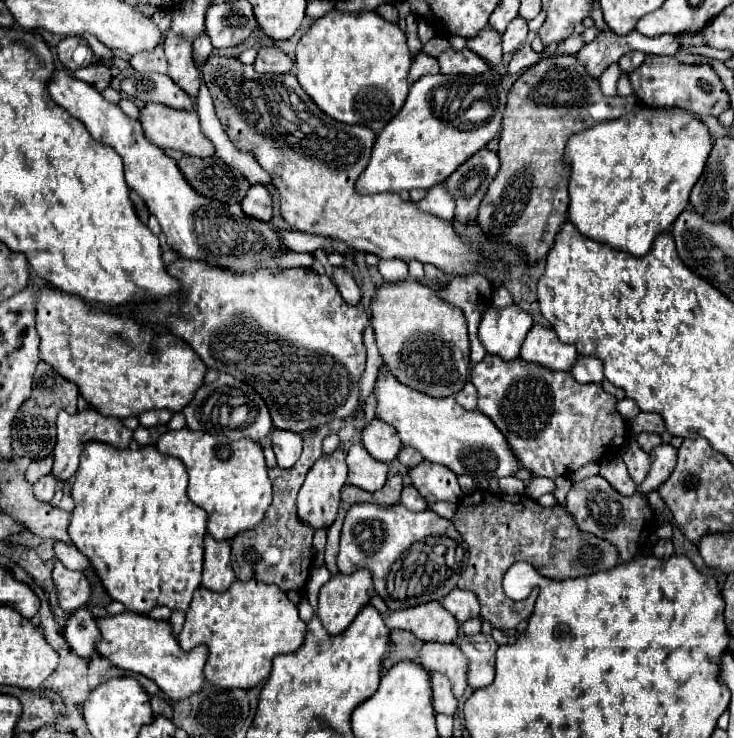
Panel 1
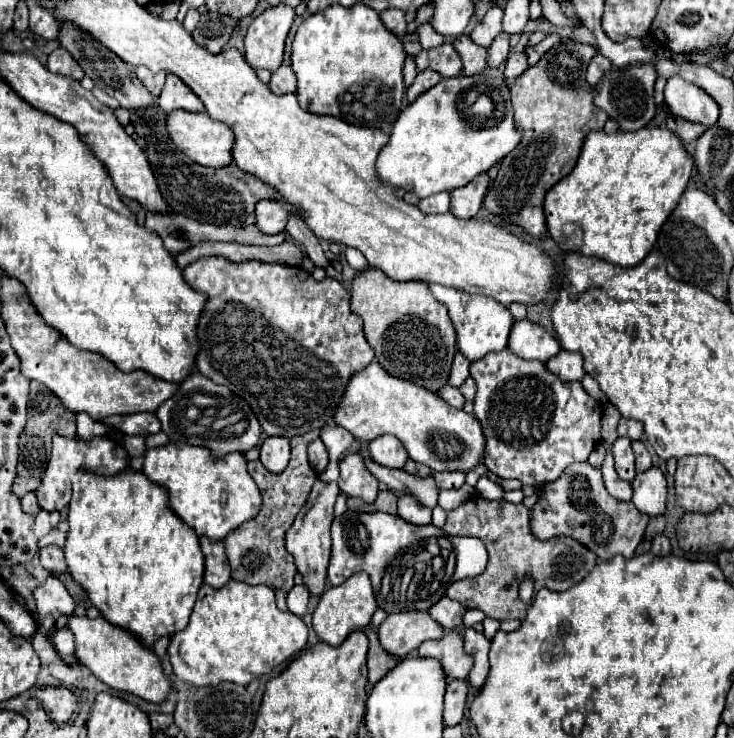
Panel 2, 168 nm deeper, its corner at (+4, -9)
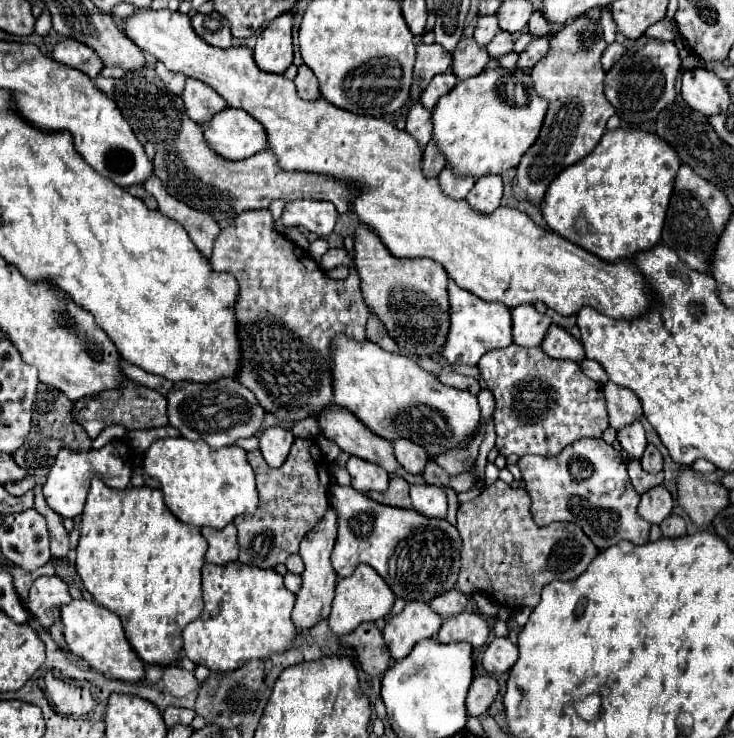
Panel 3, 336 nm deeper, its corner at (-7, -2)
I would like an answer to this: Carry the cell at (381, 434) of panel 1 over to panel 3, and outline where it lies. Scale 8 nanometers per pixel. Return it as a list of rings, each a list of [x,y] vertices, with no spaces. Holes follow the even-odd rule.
[[[399,438],[393,442],[393,448],[395,448],[395,458],[399,460],[399,464],[411,472],[411,474],[421,474],[423,472],[423,466],[429,458],[429,454],[415,442],[407,440],[407,438]]]

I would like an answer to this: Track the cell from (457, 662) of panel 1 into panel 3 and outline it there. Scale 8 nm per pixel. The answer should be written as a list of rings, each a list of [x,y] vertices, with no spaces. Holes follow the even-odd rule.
[[[463,612],[455,618],[447,618],[437,634],[437,640],[443,644],[449,642],[469,642],[473,650],[483,646],[487,642],[489,628],[487,620],[481,614],[469,614]]]

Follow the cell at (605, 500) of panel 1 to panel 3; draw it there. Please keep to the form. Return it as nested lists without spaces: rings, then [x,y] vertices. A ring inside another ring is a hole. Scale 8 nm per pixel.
[[[583,438],[583,442],[567,446],[567,450],[555,458],[521,458],[519,468],[525,478],[525,488],[533,498],[533,520],[539,526],[573,522],[595,542],[595,546],[599,546],[599,550],[605,550],[619,540],[629,540],[633,544],[649,542],[651,524],[637,512],[639,494],[629,482],[621,454],[607,442]]]

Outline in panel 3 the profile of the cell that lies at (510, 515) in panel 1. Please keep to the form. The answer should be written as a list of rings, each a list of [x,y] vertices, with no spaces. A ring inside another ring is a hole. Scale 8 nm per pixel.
[[[497,480],[493,484],[485,484],[481,494],[471,502],[459,506],[457,512],[457,530],[463,540],[461,550],[461,572],[457,578],[457,588],[465,594],[485,592],[499,600],[505,608],[535,608],[539,602],[541,588],[553,580],[575,580],[579,574],[587,570],[591,560],[599,554],[599,548],[585,536],[585,532],[575,524],[555,522],[551,526],[537,526],[531,518],[531,496],[521,486],[505,484]]]

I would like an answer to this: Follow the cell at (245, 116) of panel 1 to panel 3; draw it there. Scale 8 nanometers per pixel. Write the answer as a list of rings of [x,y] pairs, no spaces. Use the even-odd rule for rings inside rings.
[[[135,8],[131,16],[123,18],[123,30],[135,46],[139,46],[143,52],[153,54],[167,66],[167,70],[183,72],[185,76],[209,84],[231,108],[243,108],[249,112],[265,128],[267,148],[275,154],[281,170],[331,176],[357,190],[349,206],[353,218],[359,224],[371,228],[395,258],[431,258],[439,262],[449,278],[453,278],[461,288],[473,292],[483,300],[503,302],[511,308],[541,300],[565,316],[575,314],[581,306],[591,306],[611,318],[637,318],[643,310],[647,310],[647,306],[651,306],[651,298],[647,296],[639,272],[631,266],[631,262],[605,262],[581,246],[575,246],[573,242],[561,238],[559,234],[539,228],[525,212],[519,212],[515,208],[499,206],[491,214],[481,214],[467,206],[465,200],[455,202],[451,198],[443,198],[437,178],[427,180],[421,174],[421,150],[411,134],[399,130],[395,124],[385,122],[383,118],[357,116],[349,110],[337,108],[323,96],[317,100],[303,100],[291,80],[281,74],[259,70],[255,66],[251,48],[231,46],[223,50],[203,42],[203,38],[195,34],[191,18],[187,14]]]

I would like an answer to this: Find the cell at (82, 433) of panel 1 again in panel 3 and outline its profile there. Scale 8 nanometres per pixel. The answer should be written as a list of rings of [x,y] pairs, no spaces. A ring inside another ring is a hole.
[[[113,440],[99,450],[87,450],[87,452],[75,452],[69,448],[61,448],[55,458],[55,464],[47,476],[47,482],[43,484],[43,496],[45,496],[47,504],[59,516],[73,518],[83,512],[85,496],[87,496],[89,482],[93,476],[99,476],[111,488],[127,488],[129,480],[131,480],[133,454],[129,454],[129,448],[125,448],[125,450],[123,450],[123,442],[119,442],[119,440]]]

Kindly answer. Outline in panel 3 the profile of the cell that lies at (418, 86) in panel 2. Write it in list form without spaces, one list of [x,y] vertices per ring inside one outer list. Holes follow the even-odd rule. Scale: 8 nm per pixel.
[[[453,72],[437,74],[437,76],[429,82],[429,86],[423,90],[423,94],[421,94],[421,104],[423,104],[427,110],[431,110],[431,106],[435,106],[435,102],[437,102],[443,94],[447,94],[447,92],[457,84],[457,80],[459,80],[459,78],[455,78]]]

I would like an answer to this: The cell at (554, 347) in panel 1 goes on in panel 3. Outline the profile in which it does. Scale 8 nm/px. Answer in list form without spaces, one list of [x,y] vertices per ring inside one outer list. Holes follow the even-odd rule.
[[[533,304],[515,306],[513,314],[513,342],[525,348],[537,348],[543,344],[549,328],[553,326],[547,314],[541,314],[533,308]]]

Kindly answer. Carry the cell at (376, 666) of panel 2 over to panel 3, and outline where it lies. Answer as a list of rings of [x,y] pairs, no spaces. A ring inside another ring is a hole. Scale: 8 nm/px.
[[[365,622],[353,634],[347,634],[341,638],[343,644],[351,646],[357,652],[357,660],[363,668],[363,672],[371,678],[379,678],[387,672],[391,666],[391,654],[389,648],[383,642],[381,630],[375,626],[375,622]]]

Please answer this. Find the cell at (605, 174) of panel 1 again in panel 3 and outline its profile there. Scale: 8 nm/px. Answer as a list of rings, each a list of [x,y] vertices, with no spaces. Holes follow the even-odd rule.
[[[639,128],[607,130],[599,146],[583,162],[569,166],[551,182],[541,202],[543,218],[553,232],[559,232],[601,260],[615,262],[639,250],[651,250],[661,238],[679,168],[679,156],[657,134]],[[581,214],[589,222],[587,236],[579,236],[575,230],[577,216]]]

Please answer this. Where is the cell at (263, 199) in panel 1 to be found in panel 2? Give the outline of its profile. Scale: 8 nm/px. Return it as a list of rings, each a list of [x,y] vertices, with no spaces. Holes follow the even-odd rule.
[[[262,199],[256,203],[256,227],[262,233],[282,233],[286,229],[288,217],[296,213],[298,217],[304,215],[304,211],[292,203],[286,203],[284,199],[280,201],[270,201]]]

